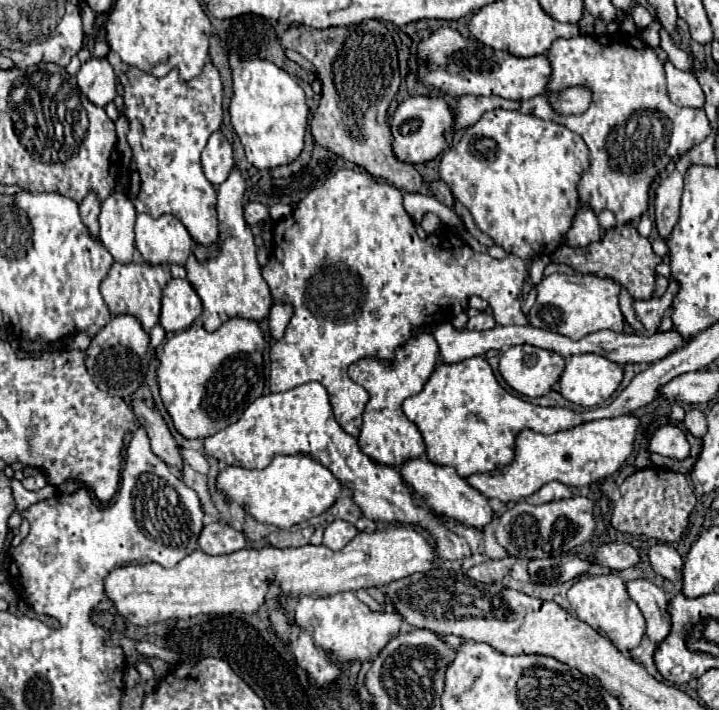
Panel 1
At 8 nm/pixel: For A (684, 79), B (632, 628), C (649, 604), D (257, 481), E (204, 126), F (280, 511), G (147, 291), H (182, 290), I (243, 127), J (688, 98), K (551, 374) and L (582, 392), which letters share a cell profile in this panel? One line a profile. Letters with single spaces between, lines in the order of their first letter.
A J
B
C
D F
E
G
H
I
K
L

